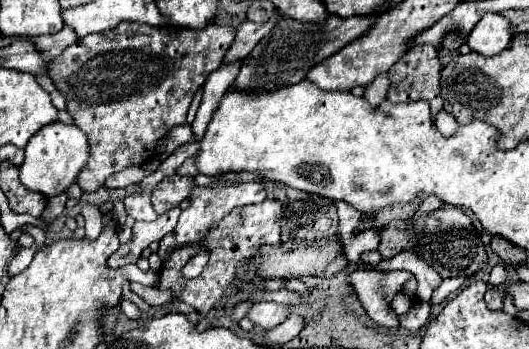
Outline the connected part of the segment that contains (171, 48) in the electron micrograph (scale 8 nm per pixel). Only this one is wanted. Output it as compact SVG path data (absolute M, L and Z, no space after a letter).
M123 21L123 25L117 25L107 33L93 33L79 39L51 61L47 73L59 93L65 97L67 111L71 113L75 125L87 135L89 141L89 159L77 177L83 193L97 191L113 173L129 165L143 165L155 157L157 145L169 133L169 129L185 123L193 95L199 87L203 87L207 73L221 65L233 39L235 31L217 23L211 23L199 31L173 29L171 33L171 29Z

